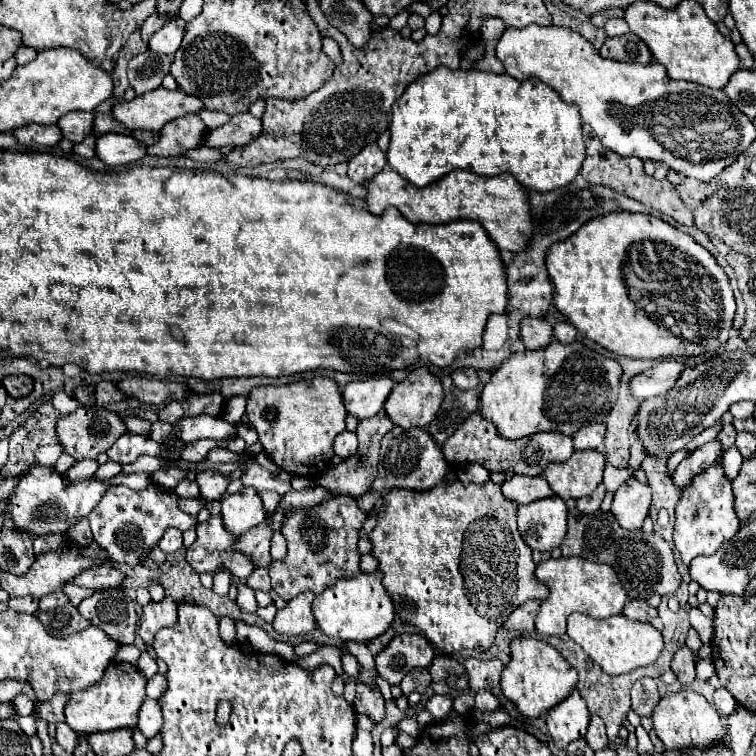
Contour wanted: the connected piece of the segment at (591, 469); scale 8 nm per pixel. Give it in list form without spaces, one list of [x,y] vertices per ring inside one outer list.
[[[574,451],[568,461],[550,463],[544,469],[544,479],[564,501],[580,499],[602,483],[604,465],[606,459],[600,451]]]

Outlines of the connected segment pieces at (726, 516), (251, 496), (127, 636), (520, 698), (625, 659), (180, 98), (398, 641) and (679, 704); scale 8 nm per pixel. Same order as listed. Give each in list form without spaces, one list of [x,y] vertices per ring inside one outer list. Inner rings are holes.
[[[714,463],[710,465],[710,469],[692,479],[692,485],[682,491],[680,501],[676,505],[674,543],[682,557],[682,563],[690,565],[690,561],[698,555],[716,553],[724,541],[730,541],[736,535],[738,527],[740,523],[734,511],[734,495],[730,481],[724,477],[722,463]]]
[[[244,487],[238,493],[226,493],[220,499],[220,509],[226,531],[234,535],[242,535],[264,521],[262,501],[258,497],[258,491],[252,487]]]
[[[122,589],[96,591],[78,605],[78,611],[84,619],[90,621],[90,625],[102,629],[114,641],[120,641],[120,645],[134,641],[138,617],[134,601]]]
[[[520,637],[512,641],[512,661],[502,671],[502,693],[526,717],[540,717],[560,701],[564,701],[578,685],[576,669],[548,643],[534,637]]]
[[[572,613],[568,617],[568,635],[586,651],[586,655],[592,661],[596,661],[610,675],[630,673],[638,667],[652,665],[664,647],[662,633],[658,629],[654,629],[650,623],[630,621],[624,615],[614,615],[614,617],[598,621],[588,615]]]
[[[158,87],[132,101],[118,103],[112,113],[114,119],[124,123],[128,129],[160,131],[168,121],[198,113],[202,107],[204,105],[198,101],[198,97],[182,93],[182,89],[168,91]]]
[[[402,633],[396,635],[378,655],[376,655],[376,669],[382,679],[390,685],[400,685],[402,677],[420,667],[428,669],[434,659],[434,649],[424,635],[418,633]]]
[[[676,691],[664,695],[652,713],[652,721],[654,721],[656,735],[668,749],[684,749],[684,747],[712,749],[714,745],[730,743],[728,729],[724,727],[724,721],[718,715],[718,711],[702,695],[694,691]]]

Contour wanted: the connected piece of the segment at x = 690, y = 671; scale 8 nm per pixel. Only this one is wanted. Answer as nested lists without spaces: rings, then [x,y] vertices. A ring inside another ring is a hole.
[[[686,645],[676,651],[672,659],[672,671],[676,673],[676,679],[684,685],[690,685],[696,679],[696,663],[694,663],[692,651]]]

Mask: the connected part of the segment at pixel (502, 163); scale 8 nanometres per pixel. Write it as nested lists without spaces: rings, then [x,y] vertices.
[[[438,67],[410,83],[392,105],[390,149],[386,159],[388,165],[412,185],[430,185],[454,169],[466,169],[488,177],[510,171],[516,181],[530,191],[554,191],[574,181],[584,157],[586,147],[578,107],[564,103],[558,93],[542,81],[516,81],[508,73],[496,75],[492,71]]]

